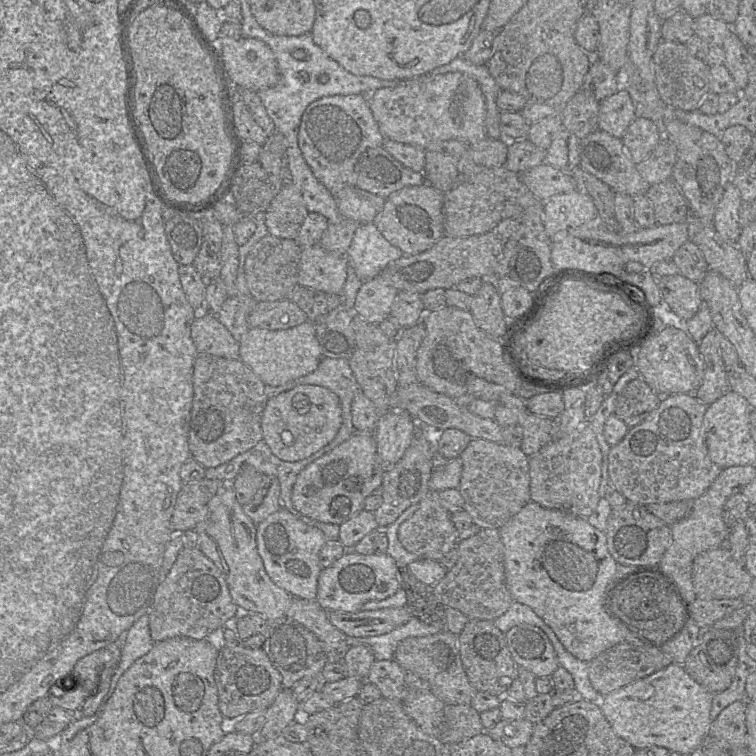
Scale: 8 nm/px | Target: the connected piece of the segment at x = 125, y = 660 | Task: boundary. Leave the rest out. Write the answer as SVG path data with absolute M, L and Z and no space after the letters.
M148 615L140 616L123 635L121 641L121 658L112 677L112 683L117 683L122 674L153 647Z

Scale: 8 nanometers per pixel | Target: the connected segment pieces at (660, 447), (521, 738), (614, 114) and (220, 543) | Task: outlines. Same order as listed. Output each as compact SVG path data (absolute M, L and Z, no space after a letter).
M694 394L662 396L659 406L644 421L630 428L618 444L611 446L610 484L627 501L642 505L693 501L704 494L722 470L712 461L707 449L706 408Z
M525 718L517 720L501 719L494 727L484 729L497 742L509 748L525 746L530 740L534 724Z
M625 88L600 102L599 129L617 138L622 138L635 117L632 99Z
M231 483L221 485L208 502L206 514L194 530L198 535L198 548L217 566L226 580L231 597L238 607L236 618L248 614L259 615L267 621L287 617L294 597L268 576L257 550L257 525L245 514Z

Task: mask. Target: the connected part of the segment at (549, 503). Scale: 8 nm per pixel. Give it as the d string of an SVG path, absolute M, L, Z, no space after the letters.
M586 417L572 433L550 441L529 456L530 501L548 509L588 518L600 500L601 469L601 450L590 419Z

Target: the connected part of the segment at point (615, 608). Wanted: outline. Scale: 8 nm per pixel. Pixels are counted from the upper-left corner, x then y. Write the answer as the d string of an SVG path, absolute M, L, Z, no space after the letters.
M629 573L609 587L608 609L632 634L639 634L652 644L662 645L673 639L683 622L683 607L662 578L653 573Z

